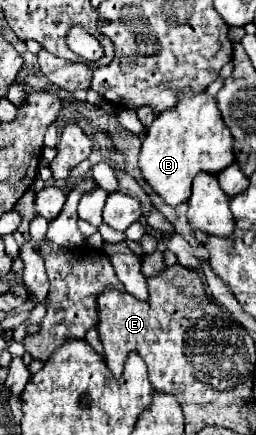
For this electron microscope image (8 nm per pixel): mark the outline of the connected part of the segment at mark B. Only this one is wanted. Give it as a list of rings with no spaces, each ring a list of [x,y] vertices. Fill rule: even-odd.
[[[206,90],[196,92],[196,96],[178,96],[174,108],[160,112],[148,126],[140,150],[142,176],[170,206],[178,206],[190,198],[192,180],[198,172],[218,174],[234,160],[236,152],[232,152],[232,134],[220,116],[220,108],[216,108],[216,98]]]

